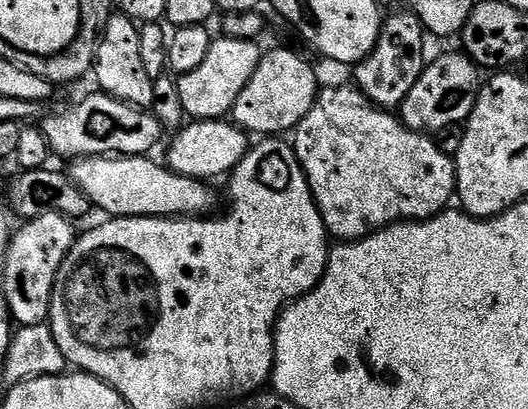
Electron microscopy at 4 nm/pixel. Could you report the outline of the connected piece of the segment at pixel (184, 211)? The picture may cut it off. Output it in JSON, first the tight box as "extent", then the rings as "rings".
{"extent":[68,156,215,217],"rings":[[[149,156],[141,157],[80,157],[68,169],[75,187],[90,200],[95,210],[103,209],[106,215],[116,217],[198,217],[215,212],[214,193],[204,181],[197,181],[171,171],[165,164],[157,165]]]}

